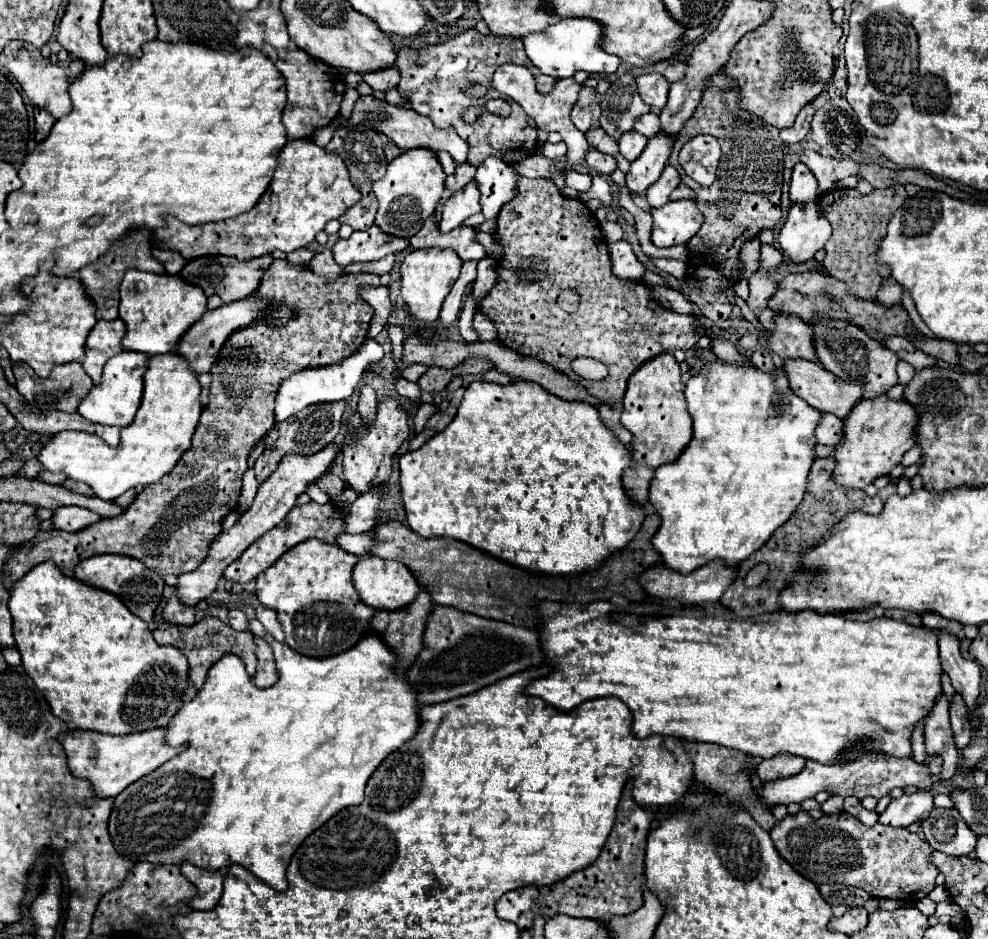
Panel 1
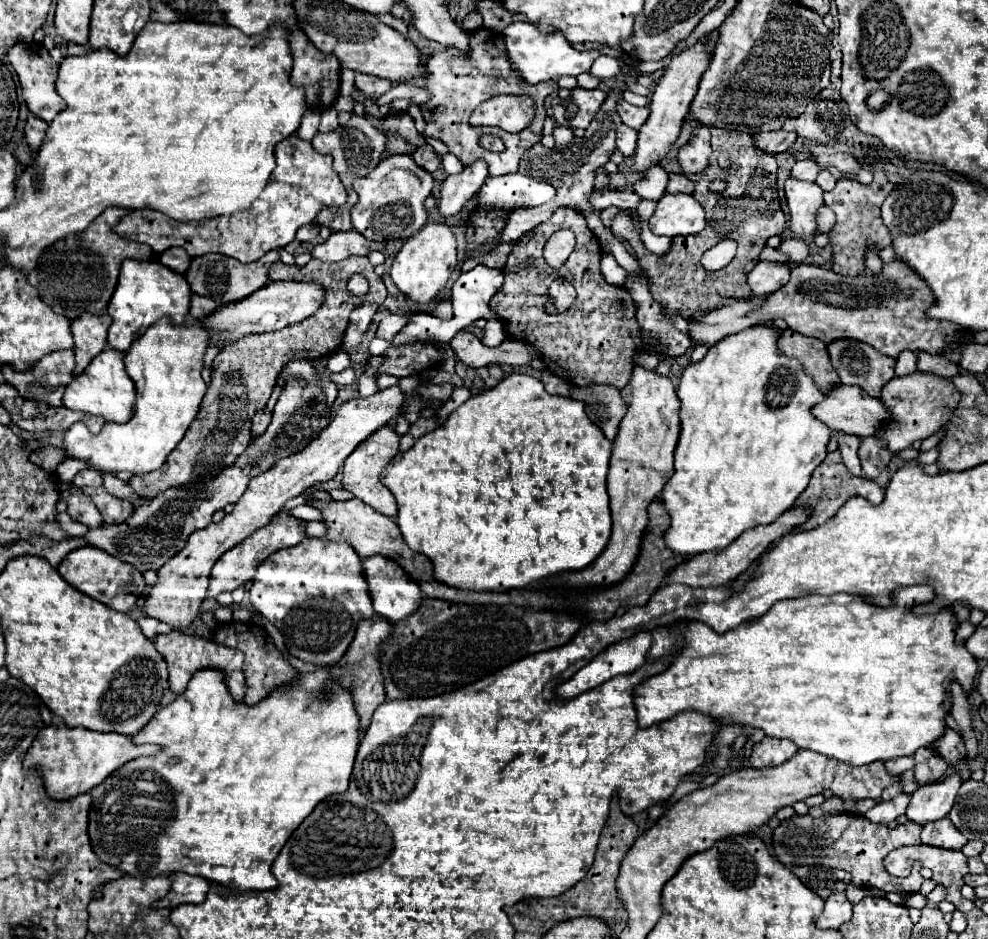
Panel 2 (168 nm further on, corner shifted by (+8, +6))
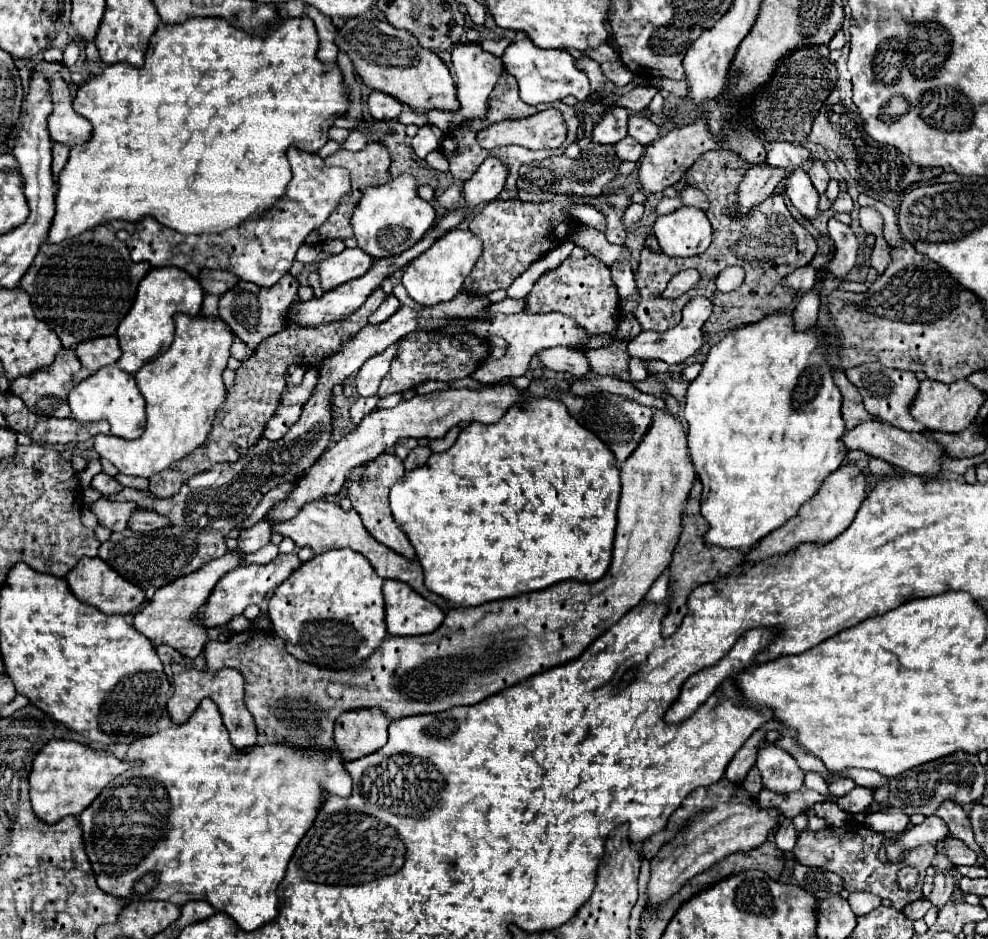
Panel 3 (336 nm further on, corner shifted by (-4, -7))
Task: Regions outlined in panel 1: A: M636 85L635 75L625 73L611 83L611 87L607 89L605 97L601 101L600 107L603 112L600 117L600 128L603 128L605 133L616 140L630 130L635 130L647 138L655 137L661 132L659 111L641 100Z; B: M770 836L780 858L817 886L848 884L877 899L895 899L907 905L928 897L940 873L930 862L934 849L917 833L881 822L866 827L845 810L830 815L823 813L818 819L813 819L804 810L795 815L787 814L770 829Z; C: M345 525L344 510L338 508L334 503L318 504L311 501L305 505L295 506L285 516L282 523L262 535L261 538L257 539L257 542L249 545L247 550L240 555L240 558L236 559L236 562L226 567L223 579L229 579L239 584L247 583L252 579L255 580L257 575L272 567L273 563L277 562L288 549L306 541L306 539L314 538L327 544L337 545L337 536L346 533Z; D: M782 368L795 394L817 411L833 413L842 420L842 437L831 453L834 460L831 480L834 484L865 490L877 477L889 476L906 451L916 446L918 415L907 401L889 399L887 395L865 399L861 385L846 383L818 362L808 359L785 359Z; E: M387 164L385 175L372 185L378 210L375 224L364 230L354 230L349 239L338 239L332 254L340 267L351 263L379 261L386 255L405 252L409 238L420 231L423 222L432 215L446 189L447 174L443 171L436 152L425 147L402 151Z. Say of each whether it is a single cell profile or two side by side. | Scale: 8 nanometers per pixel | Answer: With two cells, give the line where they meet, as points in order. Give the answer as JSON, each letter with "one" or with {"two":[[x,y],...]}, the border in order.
{"A":{"two":[[653,109],[641,114],[634,121],[633,129]]},"B":"one","C":"one","D":{"two":[[863,398],[851,409],[842,420]]},"E":{"two":[[375,224],[388,234],[408,238]]}}

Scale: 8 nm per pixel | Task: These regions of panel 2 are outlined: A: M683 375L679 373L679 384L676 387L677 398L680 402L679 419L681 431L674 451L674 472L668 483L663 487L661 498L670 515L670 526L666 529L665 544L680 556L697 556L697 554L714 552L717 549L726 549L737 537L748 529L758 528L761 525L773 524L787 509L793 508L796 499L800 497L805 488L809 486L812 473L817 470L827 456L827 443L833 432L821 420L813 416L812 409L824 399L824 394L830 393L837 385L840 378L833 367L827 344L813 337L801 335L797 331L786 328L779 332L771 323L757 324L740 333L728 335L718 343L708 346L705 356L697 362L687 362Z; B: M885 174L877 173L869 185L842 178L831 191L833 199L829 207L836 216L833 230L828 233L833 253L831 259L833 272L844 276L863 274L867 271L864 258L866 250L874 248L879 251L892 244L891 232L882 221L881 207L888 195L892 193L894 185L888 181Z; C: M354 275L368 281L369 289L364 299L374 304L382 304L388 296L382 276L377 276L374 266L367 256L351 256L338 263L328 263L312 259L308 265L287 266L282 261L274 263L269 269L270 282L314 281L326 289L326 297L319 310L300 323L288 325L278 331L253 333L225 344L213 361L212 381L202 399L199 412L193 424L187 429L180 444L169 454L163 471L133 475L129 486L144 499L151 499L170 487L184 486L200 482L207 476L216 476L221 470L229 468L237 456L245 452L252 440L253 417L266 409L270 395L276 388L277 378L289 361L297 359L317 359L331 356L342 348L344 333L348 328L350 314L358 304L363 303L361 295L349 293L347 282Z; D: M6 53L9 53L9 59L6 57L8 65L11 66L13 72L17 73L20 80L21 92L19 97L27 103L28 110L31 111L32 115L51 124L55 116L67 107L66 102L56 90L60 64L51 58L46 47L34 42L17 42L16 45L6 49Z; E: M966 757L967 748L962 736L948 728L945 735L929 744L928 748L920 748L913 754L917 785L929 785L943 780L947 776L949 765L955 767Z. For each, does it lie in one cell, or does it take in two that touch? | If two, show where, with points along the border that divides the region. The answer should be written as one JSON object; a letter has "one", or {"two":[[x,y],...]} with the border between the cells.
{"A":{"two":[[780,332],[777,347],[787,356],[796,358],[814,384],[824,393]]},"B":"one","C":"one","D":"one","E":{"two":[[928,748],[930,747],[948,765]]}}

